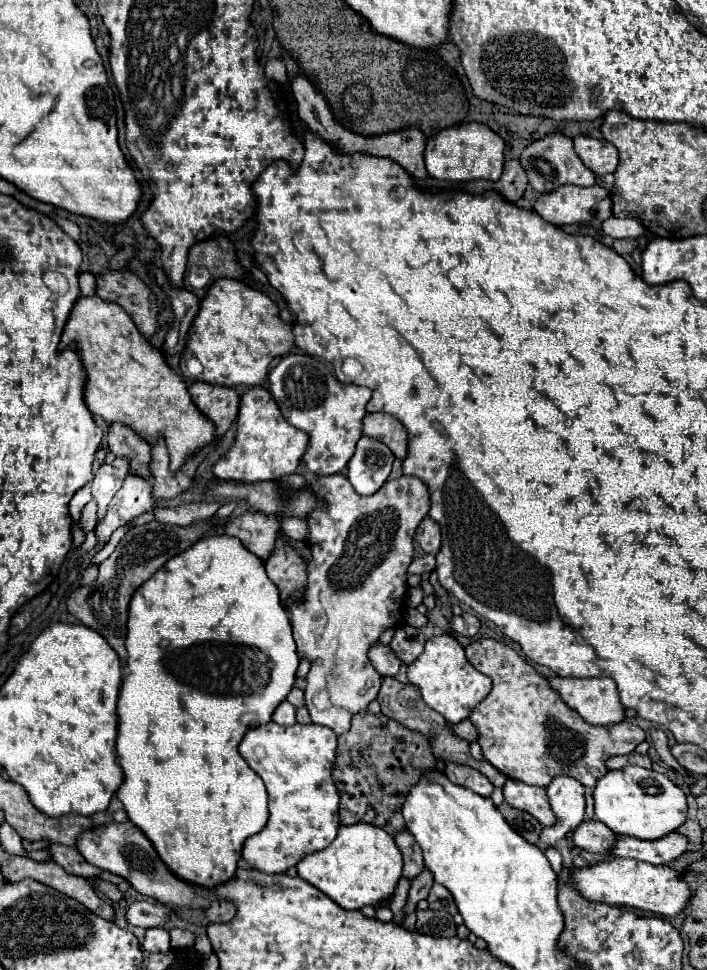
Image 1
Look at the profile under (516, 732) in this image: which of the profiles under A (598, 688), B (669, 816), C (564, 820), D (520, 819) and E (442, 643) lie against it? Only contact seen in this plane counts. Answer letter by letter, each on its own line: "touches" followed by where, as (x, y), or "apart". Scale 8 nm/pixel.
A: touches (576, 711)
B: touches (599, 779)
C: touches (567, 775)
D: apart
E: touches (481, 673)

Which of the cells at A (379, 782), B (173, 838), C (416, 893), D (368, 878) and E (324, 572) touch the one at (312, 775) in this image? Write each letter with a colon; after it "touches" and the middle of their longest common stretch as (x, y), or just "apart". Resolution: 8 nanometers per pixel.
A: touches (334, 783)
B: touches (260, 778)
C: apart
D: touches (321, 848)
E: touches (326, 726)

